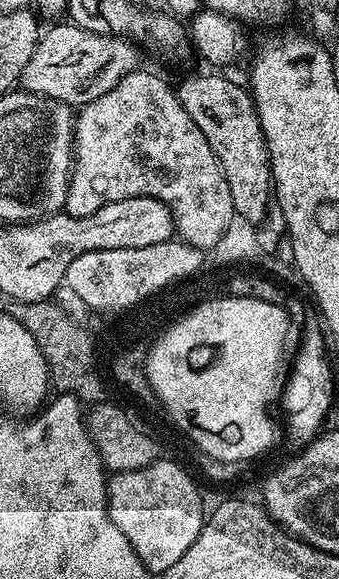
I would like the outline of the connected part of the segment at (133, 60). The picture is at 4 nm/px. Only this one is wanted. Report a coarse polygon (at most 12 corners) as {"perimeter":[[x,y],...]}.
{"perimeter":[[56,23],[21,77],[72,106],[109,94],[140,67],[119,34]]}

